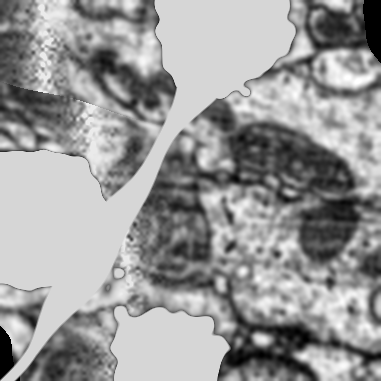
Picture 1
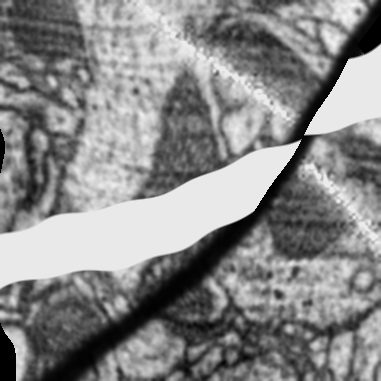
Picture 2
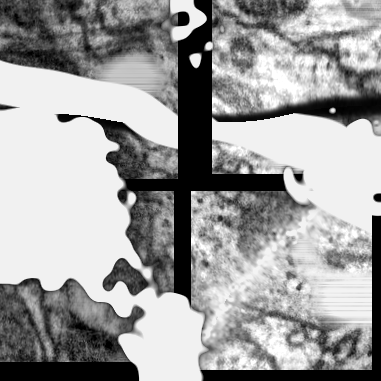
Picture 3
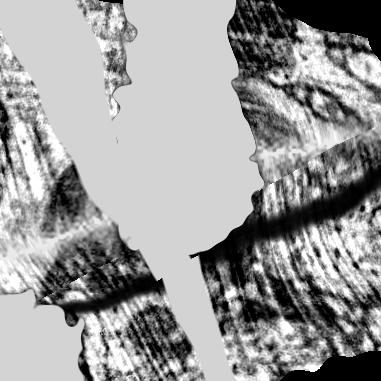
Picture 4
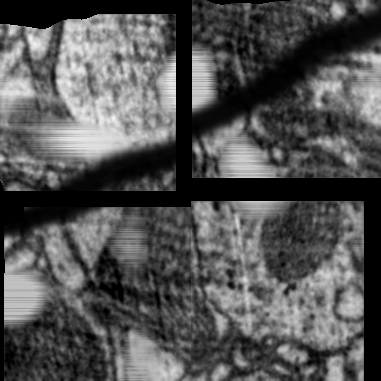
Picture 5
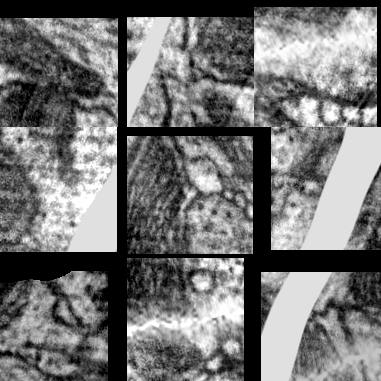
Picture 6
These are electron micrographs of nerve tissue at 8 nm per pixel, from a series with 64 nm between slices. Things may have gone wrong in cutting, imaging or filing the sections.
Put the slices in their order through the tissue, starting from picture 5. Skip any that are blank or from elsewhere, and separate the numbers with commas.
5, 2, 4, 6, 3, 1

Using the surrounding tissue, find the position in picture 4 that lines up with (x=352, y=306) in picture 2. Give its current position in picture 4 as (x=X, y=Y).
(x=374, y=278)

